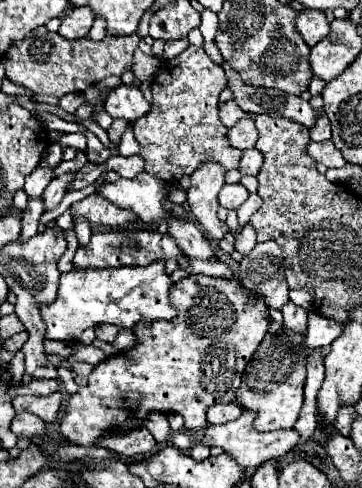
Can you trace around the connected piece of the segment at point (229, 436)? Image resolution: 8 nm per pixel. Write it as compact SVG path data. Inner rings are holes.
M242 412L242 416L232 420L232 422L226 422L226 424L220 424L220 426L208 426L202 442L208 444L208 446L224 448L224 452L230 454L242 468L258 468L260 464L264 464L268 460L278 460L298 444L300 434L294 428L274 430L274 432L258 432L252 426L254 416L256 414L252 414L252 412Z

